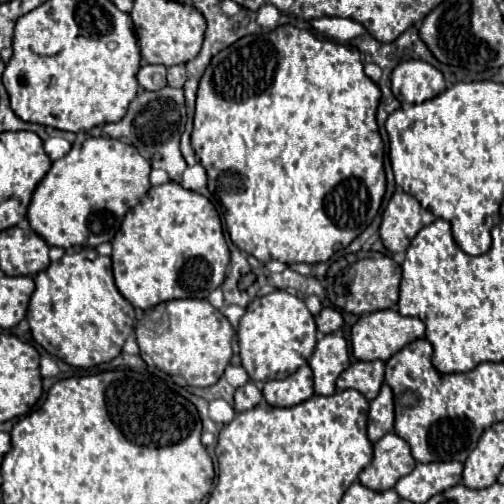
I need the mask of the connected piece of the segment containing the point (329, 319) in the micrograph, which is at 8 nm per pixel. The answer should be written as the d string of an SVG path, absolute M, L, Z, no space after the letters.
M324 307L318 315L316 315L316 327L318 327L318 331L320 333L334 333L334 331L338 331L340 327L342 327L342 315L340 315L340 311L338 309L334 309L334 307Z

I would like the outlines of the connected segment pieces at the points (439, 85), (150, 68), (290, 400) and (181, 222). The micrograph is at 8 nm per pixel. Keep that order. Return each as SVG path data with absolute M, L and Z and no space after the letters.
M412 59L392 71L392 93L400 103L424 103L444 91L442 73L426 61Z
M142 65L136 75L140 87L146 91L158 91L166 87L166 67L164 65Z
M304 363L294 375L282 381L266 381L262 393L272 407L294 407L314 395L312 369Z
M172 181L150 187L140 203L126 213L120 231L112 239L112 249L116 287L134 307L140 309L150 309L172 299L206 299L216 287L222 285L226 277L226 267L230 263L230 251L224 241L220 217L214 205L204 195L188 191Z

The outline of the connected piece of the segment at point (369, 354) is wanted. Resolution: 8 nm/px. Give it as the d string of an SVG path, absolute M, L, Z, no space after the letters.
M384 309L384 311L374 311L366 317L360 317L356 325L352 327L352 353L360 361L372 361L372 359L382 359L388 361L396 351L400 351L404 345L422 339L424 337L424 323L416 317L402 317L394 309Z

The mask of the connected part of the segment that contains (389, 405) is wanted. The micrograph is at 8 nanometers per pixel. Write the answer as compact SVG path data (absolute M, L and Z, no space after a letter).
M384 383L378 397L370 401L368 439L376 443L382 435L390 431L394 431L394 401L392 401L392 389Z

